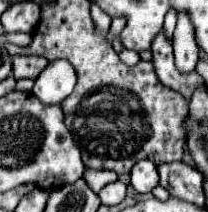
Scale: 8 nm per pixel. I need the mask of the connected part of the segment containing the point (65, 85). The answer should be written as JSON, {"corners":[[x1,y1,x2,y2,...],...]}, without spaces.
{"corners":[[56,59,50,61,46,65,46,69,38,75,32,93,46,105,54,105,54,103,62,103,76,85,76,71,74,67,64,61,64,59]]}

